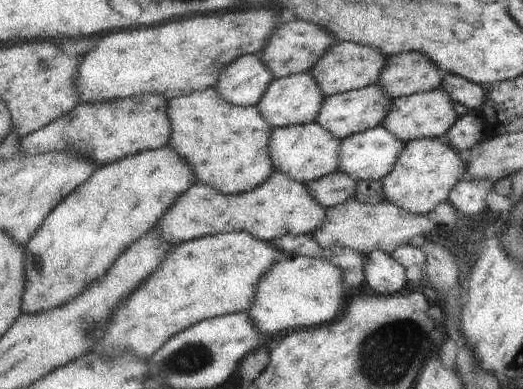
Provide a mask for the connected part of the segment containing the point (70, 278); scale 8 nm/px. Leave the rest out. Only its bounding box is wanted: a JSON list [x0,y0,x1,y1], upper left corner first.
[22,145,196,315]

